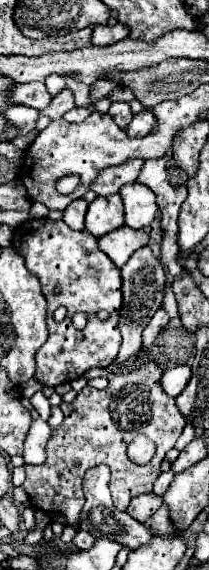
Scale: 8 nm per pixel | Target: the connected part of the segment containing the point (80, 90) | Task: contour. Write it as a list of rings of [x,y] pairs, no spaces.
[[[63,76],[69,90],[73,92],[73,98],[75,98],[75,106],[83,106],[83,108],[89,108],[91,102],[89,102],[89,86],[81,84],[78,80],[69,76]]]

